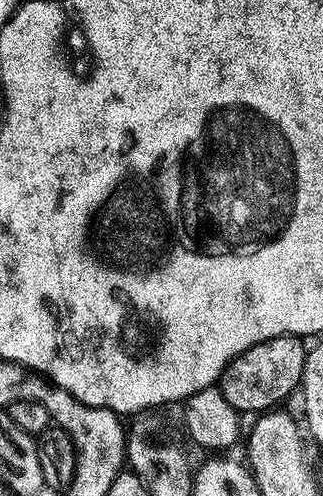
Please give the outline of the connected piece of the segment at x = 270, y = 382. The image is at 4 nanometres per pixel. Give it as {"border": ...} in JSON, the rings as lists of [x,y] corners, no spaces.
{"border":[[[276,337],[251,347],[230,361],[221,374],[219,388],[223,399],[227,399],[227,403],[242,415],[260,415],[280,406],[277,405],[280,401],[287,400],[292,393],[294,396],[301,388],[306,352],[306,342],[299,337]]]}

